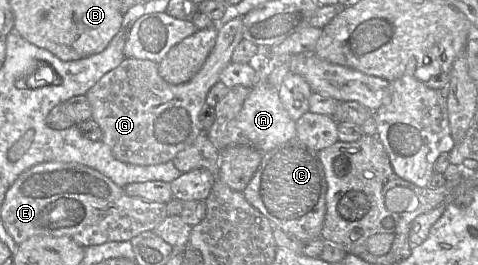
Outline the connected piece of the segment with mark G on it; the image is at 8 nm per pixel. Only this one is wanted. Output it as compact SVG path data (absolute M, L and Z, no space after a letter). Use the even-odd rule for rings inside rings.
M241 17L219 25L215 45L199 71L191 80L178 85L166 82L158 72L158 63L151 60L125 58L119 66L106 73L85 95L92 107L92 119L102 129L102 141L110 147L113 155L129 164L154 165L172 161L177 153L191 145L203 132L199 116L206 106L207 94L219 81L223 69L232 62L233 51L242 40Z

